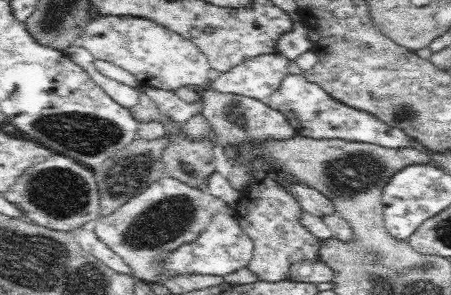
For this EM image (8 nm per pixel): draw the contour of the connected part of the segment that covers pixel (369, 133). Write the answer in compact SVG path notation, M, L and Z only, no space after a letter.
M287 75L283 79L278 93L265 99L264 103L282 112L292 125L295 133L305 137L312 137L313 139L339 138L355 140L363 143L372 143L389 149L411 146L427 152L421 145L418 145L418 143L415 143L407 137L400 129L389 127L381 123L378 119L371 117L368 113L362 113L362 111L357 111L343 106L343 104L333 102L321 90L319 85L307 81L303 75Z

